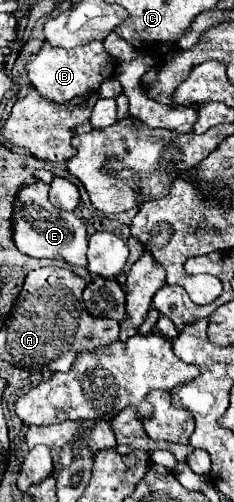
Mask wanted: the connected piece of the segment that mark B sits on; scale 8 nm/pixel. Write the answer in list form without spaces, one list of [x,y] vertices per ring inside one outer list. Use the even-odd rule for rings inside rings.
[[[48,42],[40,48],[36,58],[28,64],[28,78],[32,86],[46,98],[54,102],[68,102],[76,96],[84,96],[86,92],[96,92],[100,84],[108,78],[114,78],[116,58],[112,58],[102,42],[88,42],[84,46],[76,46],[72,50],[52,48]]]

